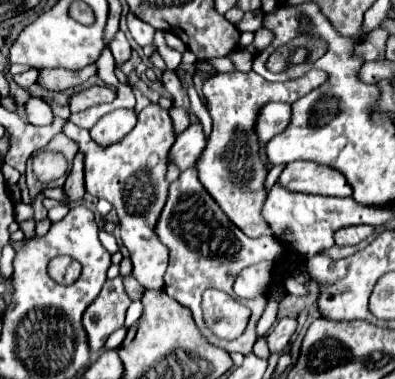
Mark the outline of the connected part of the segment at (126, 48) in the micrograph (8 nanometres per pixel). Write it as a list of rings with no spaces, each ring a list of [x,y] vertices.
[[[119,32],[119,34],[115,36],[115,40],[111,42],[109,48],[111,48],[113,56],[115,56],[115,64],[117,64],[117,66],[125,64],[125,62],[131,58],[131,44],[129,44],[129,40],[127,40],[127,36],[125,36],[123,32]]]

